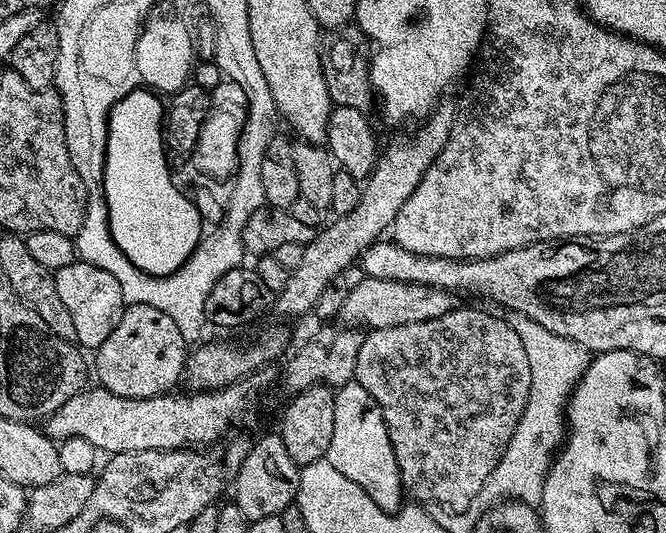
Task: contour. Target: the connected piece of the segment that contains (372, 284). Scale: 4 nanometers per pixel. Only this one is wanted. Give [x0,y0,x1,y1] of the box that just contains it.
[339,276,457,330]

